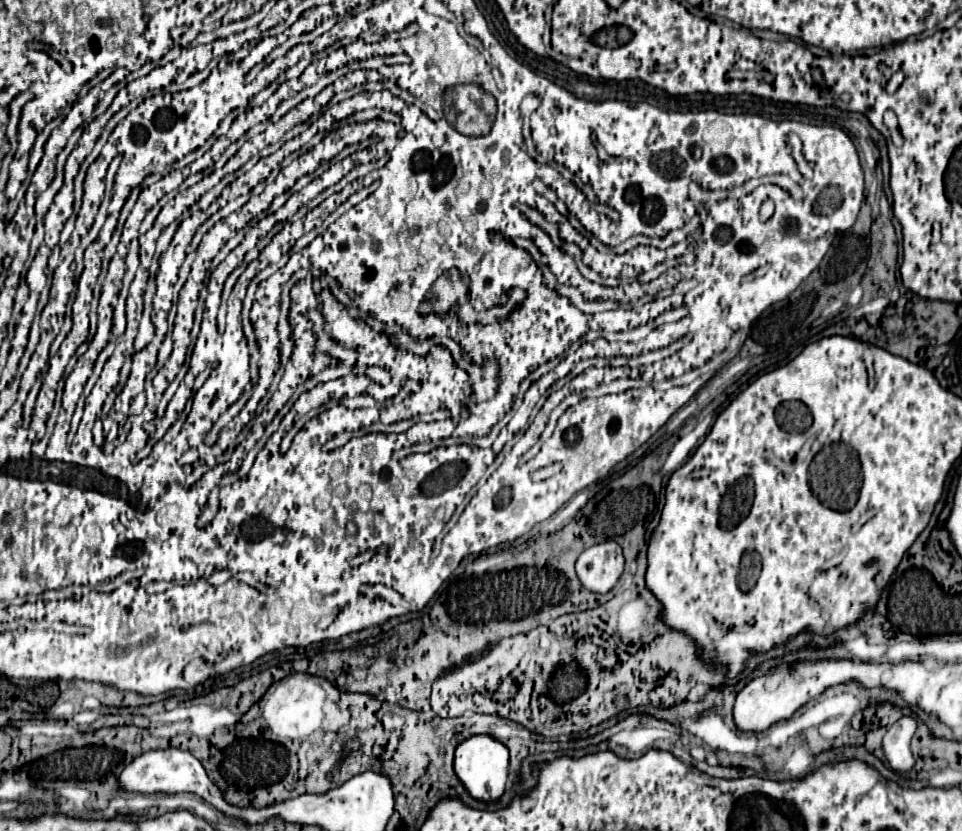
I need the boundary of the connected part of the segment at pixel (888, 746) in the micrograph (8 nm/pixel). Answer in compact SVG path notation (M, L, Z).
M902 717L884 735L882 749L884 749L890 769L896 773L908 773L916 765L916 759L910 753L910 739L912 739L914 731L916 731L914 719Z

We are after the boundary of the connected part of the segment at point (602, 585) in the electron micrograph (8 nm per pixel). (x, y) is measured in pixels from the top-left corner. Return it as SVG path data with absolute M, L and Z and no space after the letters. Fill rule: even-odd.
M584 551L576 561L576 573L584 589L608 593L624 571L622 555L600 555L604 551Z

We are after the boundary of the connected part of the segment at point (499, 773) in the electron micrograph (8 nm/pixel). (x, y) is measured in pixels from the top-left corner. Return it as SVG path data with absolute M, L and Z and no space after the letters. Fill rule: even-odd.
M474 735L456 747L454 771L456 777L462 781L462 785L466 787L466 791L470 793L470 797L484 803L498 801L504 793L508 775L508 749L488 735Z

